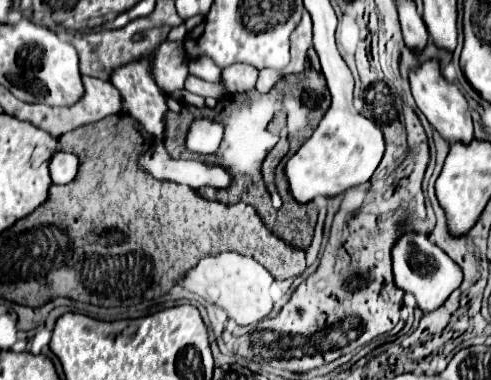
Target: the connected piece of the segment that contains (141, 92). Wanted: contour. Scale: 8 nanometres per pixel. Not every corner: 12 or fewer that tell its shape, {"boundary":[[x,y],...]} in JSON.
{"boundary":[[151,60],[111,74],[123,110],[163,140],[167,94],[151,76]]}

